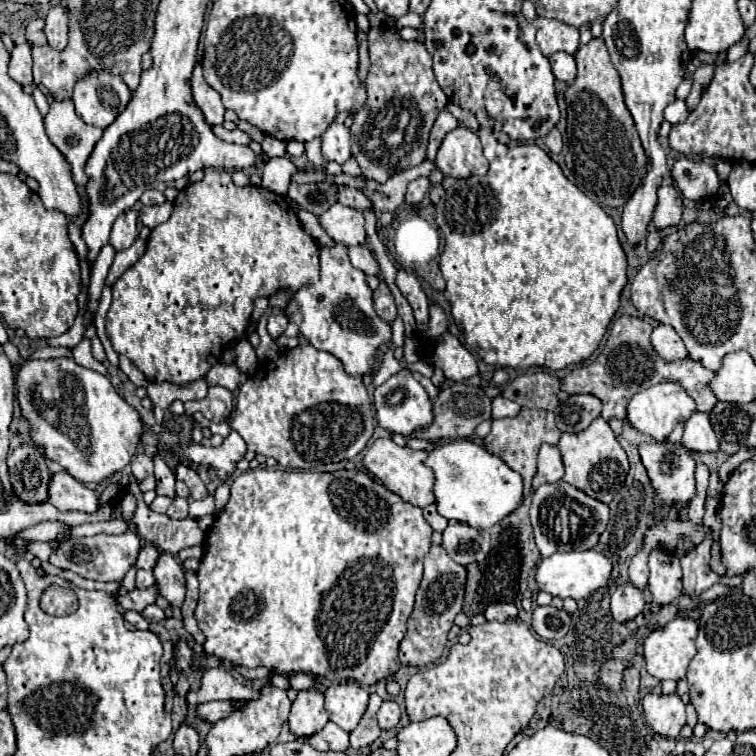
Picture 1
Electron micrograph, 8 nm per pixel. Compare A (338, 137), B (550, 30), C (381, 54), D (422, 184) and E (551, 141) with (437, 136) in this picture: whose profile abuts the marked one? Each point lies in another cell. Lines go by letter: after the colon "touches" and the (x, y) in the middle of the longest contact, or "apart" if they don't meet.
A: apart
B: apart
C: touches (430, 131)
D: apart
E: apart

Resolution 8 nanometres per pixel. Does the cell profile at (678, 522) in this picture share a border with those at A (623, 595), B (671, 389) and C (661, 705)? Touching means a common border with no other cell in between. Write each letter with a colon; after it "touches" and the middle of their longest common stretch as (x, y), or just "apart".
A: touches (633, 584)
B: touches (658, 440)
C: apart

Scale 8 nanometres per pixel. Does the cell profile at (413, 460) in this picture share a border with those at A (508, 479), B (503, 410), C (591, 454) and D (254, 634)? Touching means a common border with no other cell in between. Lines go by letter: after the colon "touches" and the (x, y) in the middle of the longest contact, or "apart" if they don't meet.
A: touches (432, 474)
B: apart
C: apart
D: touches (392, 491)

